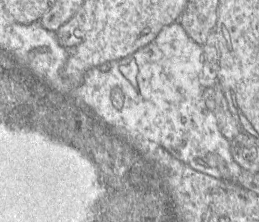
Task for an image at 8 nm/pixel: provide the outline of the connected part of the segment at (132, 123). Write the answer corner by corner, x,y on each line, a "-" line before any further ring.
177,21
168,26
164,26
157,37
151,43
137,50
133,54
125,58
106,63
110,63
110,70
108,72
103,72
97,67
91,68
85,73
82,83
74,89
74,100
78,105
87,105
91,109
93,114
100,118
107,126
111,127
112,129
118,130
120,134
128,133
133,134
134,136
137,136
141,139
157,140
174,157
198,172
202,172
221,180
226,180
230,182
238,181
238,178
243,169
234,160
231,153
230,141
221,133
217,124
215,114
213,111
207,108
203,97
203,87
200,84
200,74
204,66
203,46
196,43
192,38
190,38
180,22

